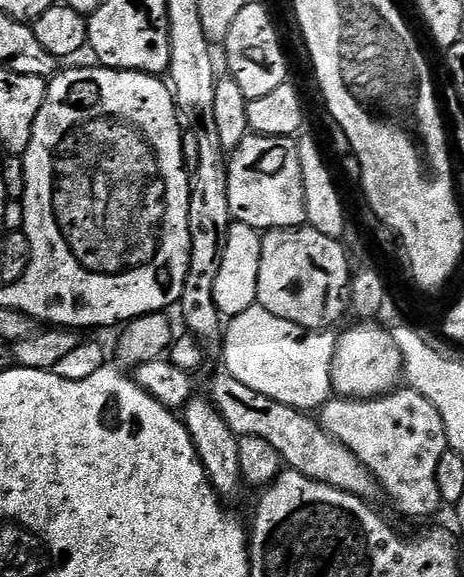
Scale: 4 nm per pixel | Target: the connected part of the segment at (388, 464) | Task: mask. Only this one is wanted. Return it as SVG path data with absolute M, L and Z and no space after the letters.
M401 386L384 396L374 396L367 400L330 398L319 409L319 423L377 479L383 492L401 503L401 508L407 515L429 516L436 508L442 507L441 495L437 489L437 467L439 458L443 458L447 450L445 423L439 410L435 410L435 406L431 406L423 394L414 388Z

